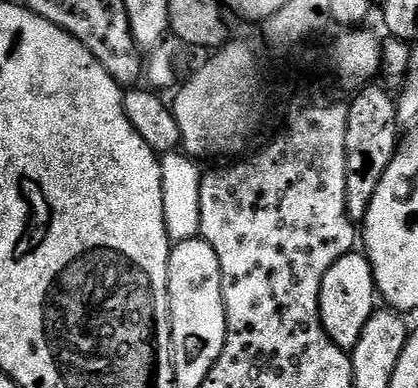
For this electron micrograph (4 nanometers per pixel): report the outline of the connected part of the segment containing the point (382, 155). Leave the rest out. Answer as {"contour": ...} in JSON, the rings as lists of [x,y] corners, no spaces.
{"contour":[[[372,83],[360,88],[359,93],[347,105],[347,134],[345,135],[345,155],[347,156],[347,182],[345,183],[345,203],[347,218],[353,223],[362,223],[369,211],[369,203],[373,203],[373,195],[381,183],[381,177],[395,158],[395,151],[401,144],[401,126],[399,111],[394,96],[386,93],[386,88],[378,89],[378,84]]]}

